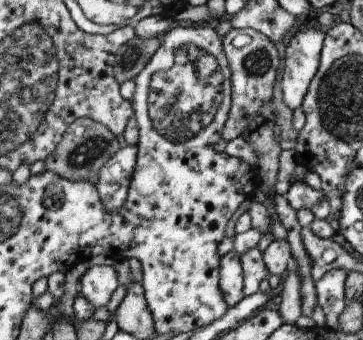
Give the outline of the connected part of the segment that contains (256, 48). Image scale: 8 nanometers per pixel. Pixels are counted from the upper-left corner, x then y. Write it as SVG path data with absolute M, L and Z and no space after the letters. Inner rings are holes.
M231 28L223 37L222 47L227 59L227 65L231 70L231 77L229 77L229 85L231 89L231 107L227 121L221 131L221 139L229 141L239 137L251 121L257 115L257 111L271 102L271 91L275 82L276 71L279 68L279 59L274 43L265 37L262 33L251 28L235 29ZM234 37L249 37L251 41L242 47L234 47L231 40Z

